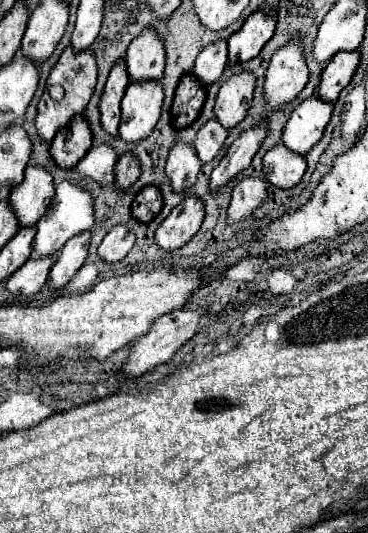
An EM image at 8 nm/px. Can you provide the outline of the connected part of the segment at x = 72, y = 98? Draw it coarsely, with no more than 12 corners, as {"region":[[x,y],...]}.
{"region":[[89,49],[63,51],[47,83],[65,97],[45,91],[37,105],[37,133],[51,143],[59,129],[85,111],[97,83]]}

